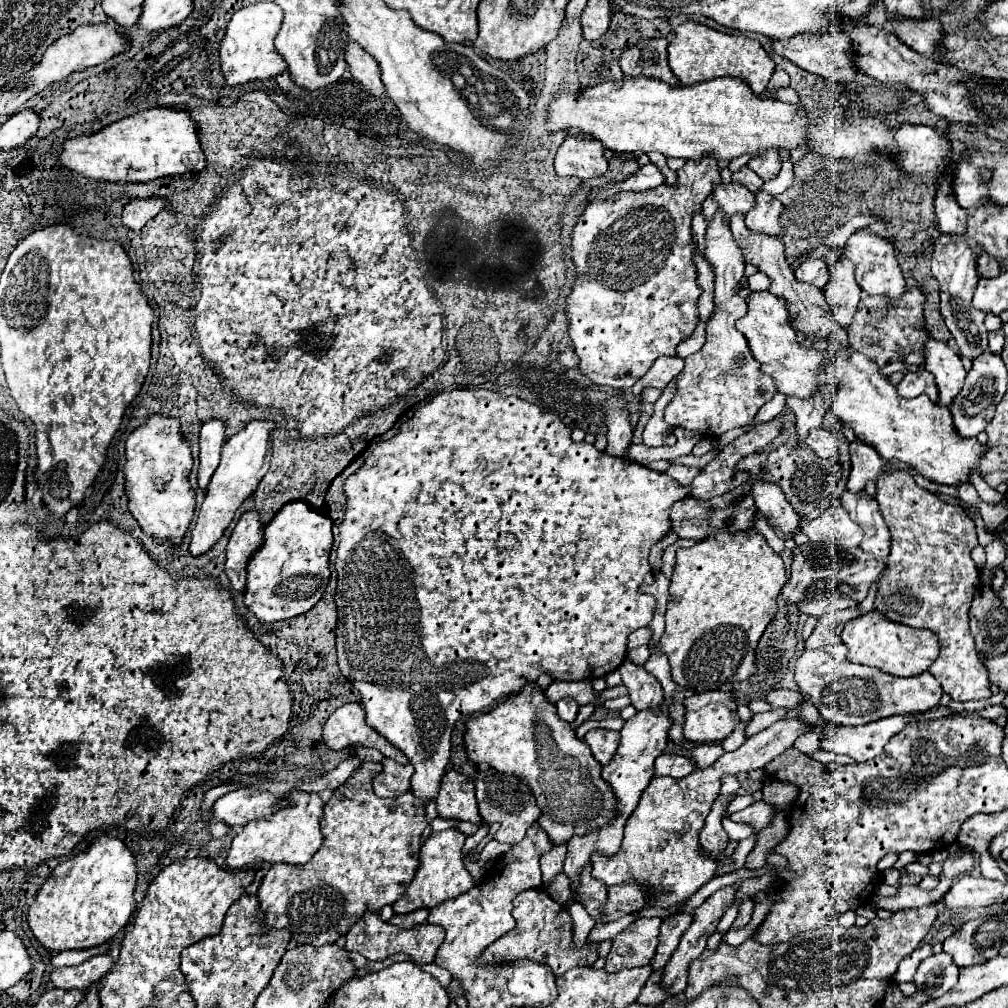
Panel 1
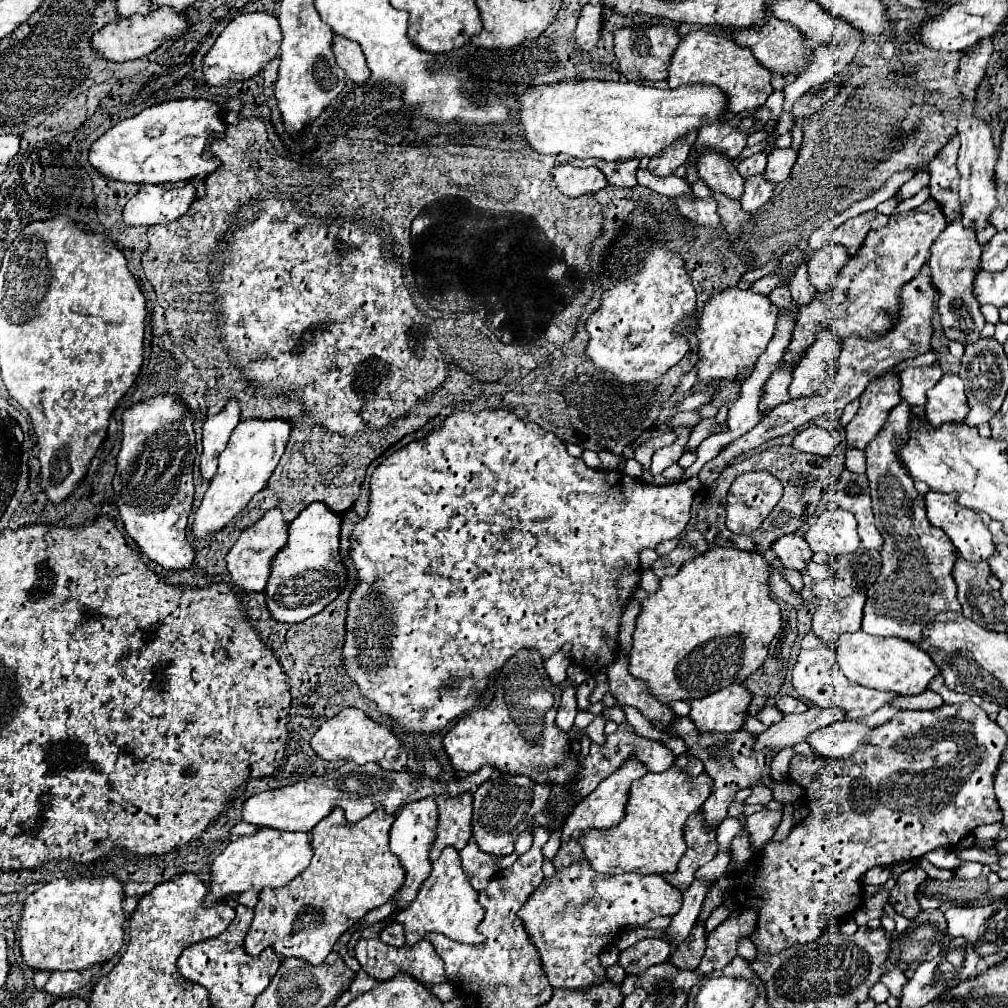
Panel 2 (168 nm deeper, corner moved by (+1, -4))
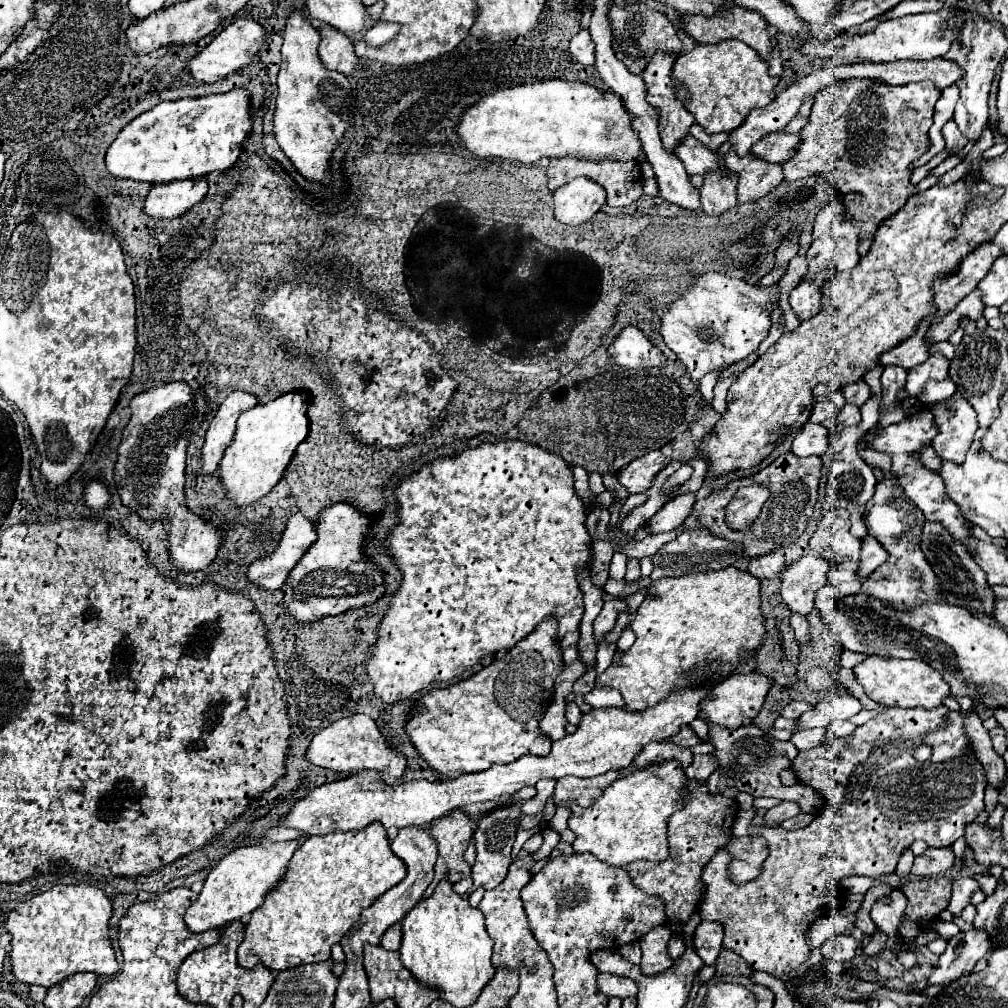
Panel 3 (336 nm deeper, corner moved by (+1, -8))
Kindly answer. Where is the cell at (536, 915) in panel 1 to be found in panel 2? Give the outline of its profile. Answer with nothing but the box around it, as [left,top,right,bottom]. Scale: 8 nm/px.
[518,858,682,990]

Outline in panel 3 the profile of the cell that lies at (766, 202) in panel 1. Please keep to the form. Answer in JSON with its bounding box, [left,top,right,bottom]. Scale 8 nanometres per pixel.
[724,150,784,204]

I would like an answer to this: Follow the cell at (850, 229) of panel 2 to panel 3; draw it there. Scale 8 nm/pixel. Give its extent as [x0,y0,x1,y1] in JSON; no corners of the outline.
[782,80,940,256]

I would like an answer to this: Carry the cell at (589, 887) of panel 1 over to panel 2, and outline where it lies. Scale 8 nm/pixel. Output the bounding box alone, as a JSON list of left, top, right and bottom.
[552,840,584,870]

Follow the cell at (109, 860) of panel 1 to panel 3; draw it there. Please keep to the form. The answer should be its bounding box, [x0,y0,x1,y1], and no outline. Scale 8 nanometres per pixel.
[6,884,118,988]

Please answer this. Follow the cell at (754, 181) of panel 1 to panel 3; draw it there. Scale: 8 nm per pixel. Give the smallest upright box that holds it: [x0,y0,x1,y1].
[750,132,800,164]

